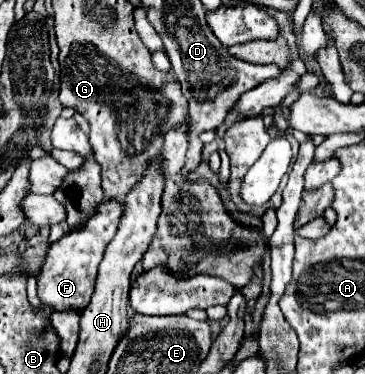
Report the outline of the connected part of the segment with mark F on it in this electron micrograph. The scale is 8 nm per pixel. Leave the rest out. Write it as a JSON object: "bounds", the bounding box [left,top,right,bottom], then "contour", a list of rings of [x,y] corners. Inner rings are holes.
{"bounds":[38,199,122,311],"contour":[[[102,199],[96,205],[96,213],[90,215],[82,227],[66,233],[60,241],[48,247],[46,263],[42,267],[42,273],[38,275],[38,297],[42,299],[44,305],[52,307],[54,311],[86,309],[94,293],[94,279],[98,273],[98,265],[102,261],[102,253],[116,233],[120,215],[122,215],[120,201]]]}

